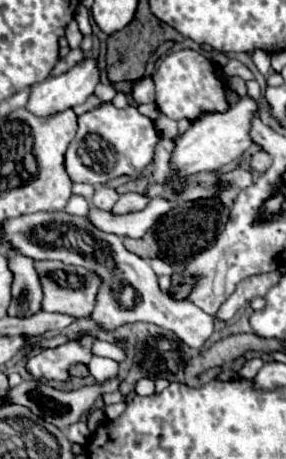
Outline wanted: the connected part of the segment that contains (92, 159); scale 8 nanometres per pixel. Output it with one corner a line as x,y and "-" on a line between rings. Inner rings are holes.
102,103
100,107
78,117
78,133
68,145
64,167
72,181
90,185
106,183
108,179
120,175
136,175
152,163
158,141
160,135
154,121
142,115
134,105
118,109
112,103

